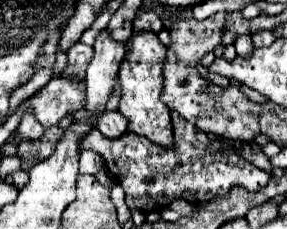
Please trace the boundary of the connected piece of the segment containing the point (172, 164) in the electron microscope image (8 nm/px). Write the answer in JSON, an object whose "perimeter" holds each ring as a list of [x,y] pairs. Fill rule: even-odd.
{"perimeter":[[[172,113],[172,125],[172,149],[164,149],[160,145],[154,145],[146,137],[138,137],[132,133],[110,141],[98,129],[94,129],[94,133],[84,139],[82,147],[102,155],[108,173],[122,185],[128,209],[140,209],[142,213],[162,211],[174,199],[186,199],[196,205],[214,197],[228,195],[230,187],[236,183],[252,193],[260,191],[268,183],[270,175],[264,169],[254,167],[240,155],[244,141],[232,141],[224,137],[218,137],[214,141],[196,125],[190,125],[184,117],[178,117],[178,113]]]}

